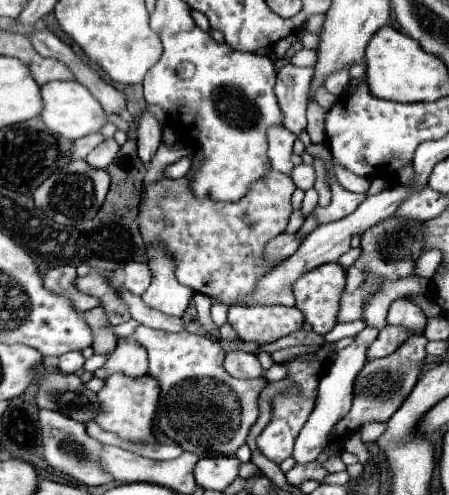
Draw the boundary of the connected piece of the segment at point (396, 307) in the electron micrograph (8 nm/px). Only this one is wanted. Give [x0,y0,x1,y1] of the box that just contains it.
[387,298,427,334]

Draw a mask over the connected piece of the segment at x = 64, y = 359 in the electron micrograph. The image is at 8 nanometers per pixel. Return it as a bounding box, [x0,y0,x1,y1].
[59,352,85,374]

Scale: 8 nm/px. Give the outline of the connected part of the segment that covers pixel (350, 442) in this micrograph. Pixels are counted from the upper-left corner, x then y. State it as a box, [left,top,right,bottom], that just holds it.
[345,432,371,464]

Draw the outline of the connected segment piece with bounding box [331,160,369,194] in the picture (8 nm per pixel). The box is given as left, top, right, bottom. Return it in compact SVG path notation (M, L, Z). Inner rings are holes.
M331 160L331 170L333 170L335 178L341 182L341 186L347 188L349 192L363 192L363 194L367 192L367 188L369 188L369 180L365 180L365 178L353 174L351 170L341 168L341 166L339 166L337 162L333 162L333 160Z

